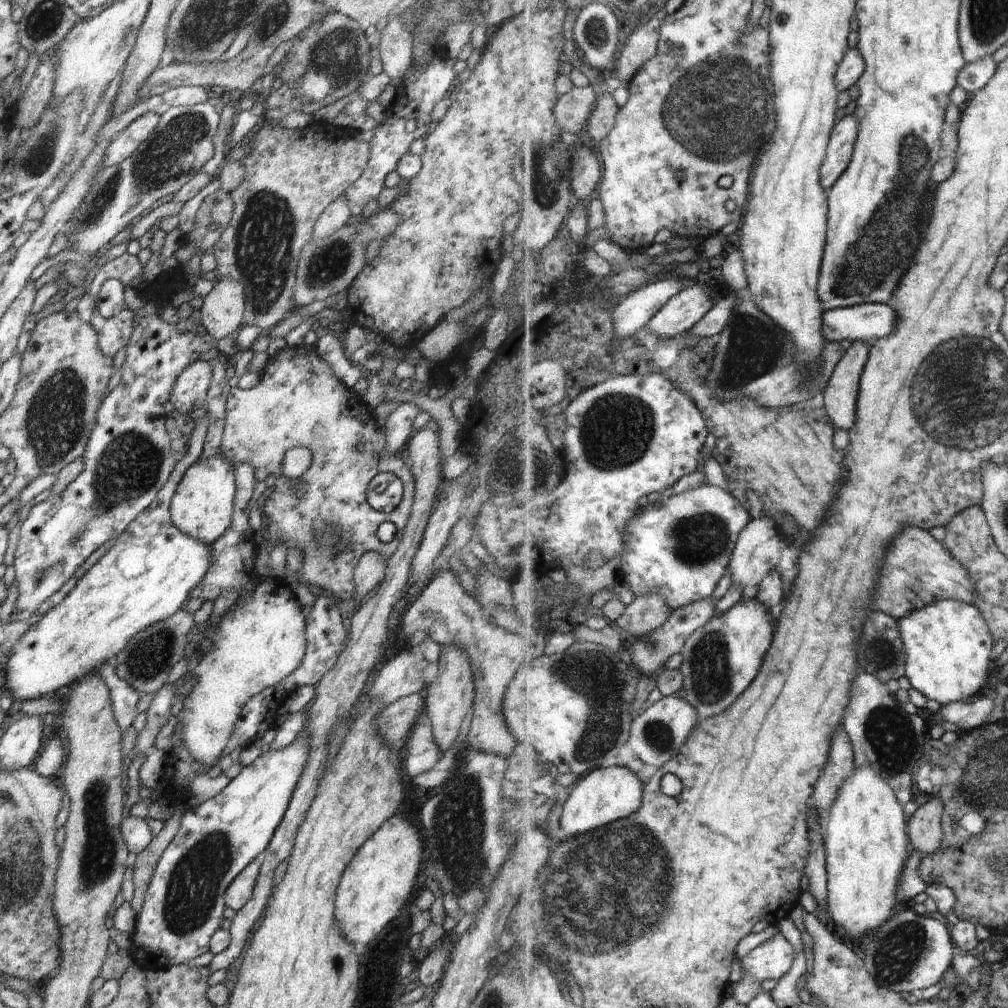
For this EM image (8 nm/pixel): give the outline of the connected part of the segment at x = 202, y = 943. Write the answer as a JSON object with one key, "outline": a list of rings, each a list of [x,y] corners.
{"outline":[[[296,737],[288,746],[278,750],[271,748],[246,765],[219,794],[196,808],[187,809],[178,832],[156,863],[140,912],[136,914],[135,927],[130,935],[130,953],[134,960],[146,969],[171,967],[188,963],[209,950],[212,935],[220,929],[223,920],[228,885],[267,847],[288,808],[308,755],[308,737]]]}

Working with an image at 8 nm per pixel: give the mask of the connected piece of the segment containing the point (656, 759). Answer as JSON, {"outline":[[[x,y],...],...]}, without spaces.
{"outline":[[[665,697],[635,718],[629,746],[643,762],[660,768],[681,751],[700,720],[698,709],[688,699]]]}

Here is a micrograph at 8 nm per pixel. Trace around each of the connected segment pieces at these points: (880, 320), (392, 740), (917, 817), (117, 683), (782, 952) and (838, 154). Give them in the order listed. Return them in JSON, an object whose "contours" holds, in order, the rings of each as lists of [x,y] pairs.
{"contours":[[[[890,302],[868,303],[853,307],[840,307],[831,311],[826,310],[823,318],[823,333],[828,341],[864,340],[874,344],[876,340],[888,336],[895,329],[896,324],[896,310],[894,306],[890,306]]],[[[414,693],[410,696],[401,698],[392,704],[386,706],[379,716],[379,733],[385,738],[385,743],[396,747],[397,750],[403,750],[409,732],[416,724],[416,718],[418,714],[422,712],[422,706],[424,706],[423,693]]],[[[937,797],[926,806],[919,807],[916,814],[910,818],[912,848],[921,850],[924,858],[934,855],[943,847],[944,813],[945,804]]],[[[106,662],[98,668],[98,675],[109,688],[115,721],[118,723],[121,732],[126,732],[126,728],[132,726],[137,716],[136,705],[141,694],[115,673],[112,662]]],[[[781,932],[756,947],[748,956],[741,960],[743,970],[758,977],[761,982],[766,979],[778,979],[781,981],[795,967],[795,962],[796,948]]],[[[856,112],[838,122],[831,140],[827,160],[823,164],[823,185],[830,190],[851,166],[856,143],[859,142],[861,120]]]]}

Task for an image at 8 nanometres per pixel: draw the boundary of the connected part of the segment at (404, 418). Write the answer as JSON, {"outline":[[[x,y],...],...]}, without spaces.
{"outline":[[[412,401],[402,403],[391,412],[383,424],[385,446],[388,453],[394,455],[406,447],[412,435],[414,418],[422,412]]]}

